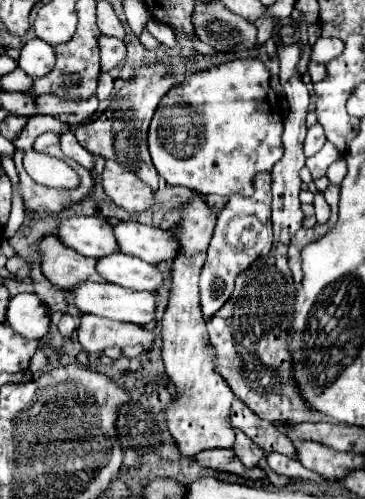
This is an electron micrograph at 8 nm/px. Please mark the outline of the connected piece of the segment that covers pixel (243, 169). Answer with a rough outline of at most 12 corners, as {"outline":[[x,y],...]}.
{"outline":[[264,63],[168,93],[148,131],[168,185],[252,195],[282,159]]}

